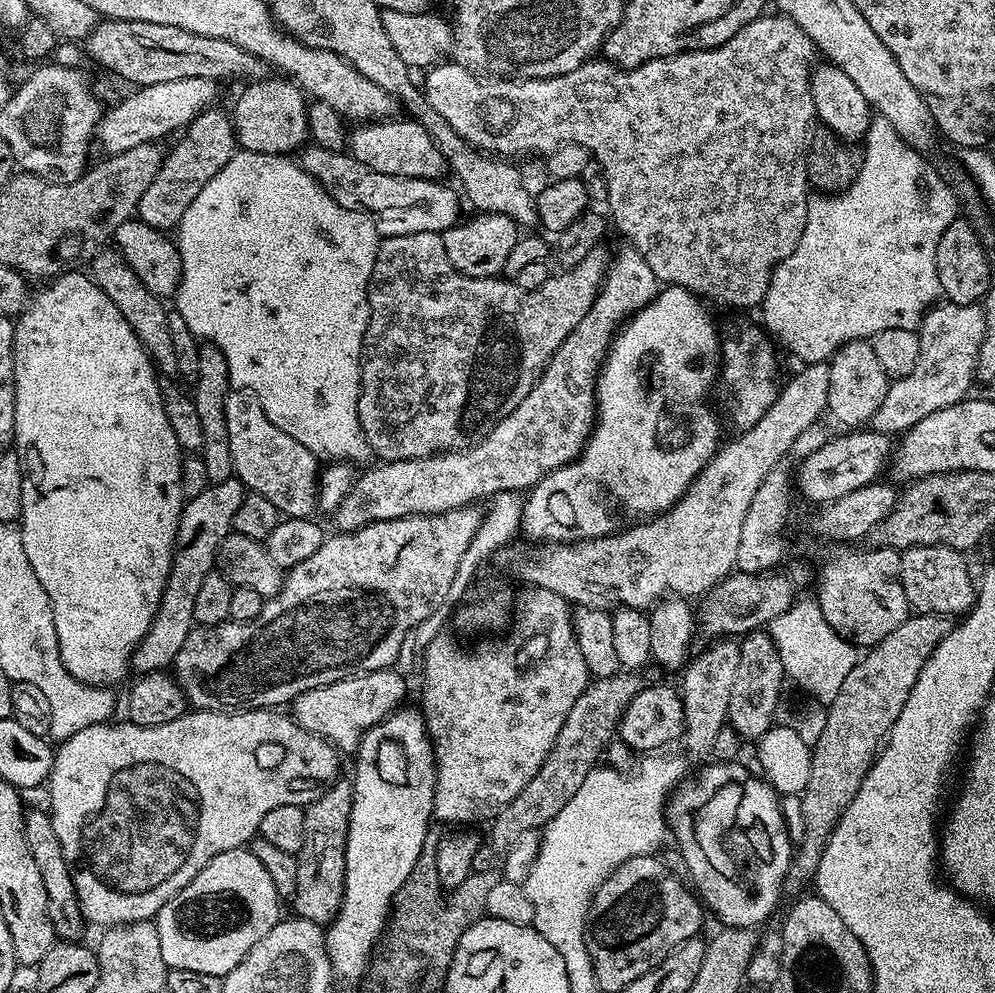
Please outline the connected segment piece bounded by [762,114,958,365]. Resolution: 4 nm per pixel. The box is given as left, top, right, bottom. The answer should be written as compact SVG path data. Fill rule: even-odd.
M876 114L871 117L871 124L866 135L866 143L863 145L864 161L860 167L859 174L854 178L854 182L842 192L835 194L816 194L809 199L808 213L806 214L806 226L798 246L794 246L794 254L790 254L786 259L772 271L770 286L766 290L766 298L762 305L764 312L763 327L769 333L776 332L781 342L800 359L801 365L822 364L831 361L832 356L846 342L851 340L868 340L874 334L882 334L882 330L910 330L917 331L922 322L925 312L933 307L941 299L940 283L938 282L938 270L936 269L936 255L938 254L938 241L942 239L942 234L946 234L946 226L958 218L956 212L956 196L952 193L952 188L940 177L940 172L927 159L925 153L919 152L917 148L912 148L886 122L886 118Z

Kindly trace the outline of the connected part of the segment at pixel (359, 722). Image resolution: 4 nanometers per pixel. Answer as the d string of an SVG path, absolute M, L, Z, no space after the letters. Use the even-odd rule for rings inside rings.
M392 668L359 672L356 676L347 676L338 682L298 694L291 701L290 715L301 728L329 740L333 748L341 753L352 754L360 747L360 740L368 729L381 724L405 703L404 695L407 692L407 682Z

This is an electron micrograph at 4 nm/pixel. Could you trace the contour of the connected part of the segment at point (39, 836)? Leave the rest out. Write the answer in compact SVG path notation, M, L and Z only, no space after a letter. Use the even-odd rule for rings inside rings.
M29 807L25 811L26 846L30 846L30 854L34 854L34 866L38 866L38 874L42 874L42 886L46 886L46 902L53 933L60 940L76 942L81 939L80 931L86 928L86 921L80 912L78 894L74 890L72 875L68 870L66 858L62 854L62 844L58 842L58 834L54 834L54 822L51 815L43 807L41 808Z

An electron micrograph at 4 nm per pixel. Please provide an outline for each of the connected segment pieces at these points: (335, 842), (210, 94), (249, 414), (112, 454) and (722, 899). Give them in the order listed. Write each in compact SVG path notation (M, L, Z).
M337 778L325 788L317 800L304 808L306 814L306 842L298 857L298 890L290 897L297 917L327 926L342 906L344 875L346 874L346 834L352 805L352 782Z
M174 78L172 82L145 84L132 90L125 100L120 100L112 109L105 111L98 125L98 144L108 154L130 150L130 146L150 144L162 140L171 132L179 133L188 123L213 103L217 81L210 78Z
M243 390L229 391L224 400L226 434L230 434L230 458L234 458L234 476L248 492L262 494L287 518L300 512L305 518L318 508L318 481L321 461L302 442L290 438L262 410L258 398Z
M69 270L53 279L49 288L44 288L40 293L33 295L29 299L27 308L15 317L14 327L12 330L12 357L14 358L14 387L16 388L16 401L14 402L14 430L12 431L12 439L14 441L14 450L20 459L22 466L22 514L18 521L18 527L22 534L22 546L26 546L26 558L30 558L30 566L34 570L34 574L38 574L38 582L42 582L42 590L46 590L46 594L52 603L52 613L54 614L54 630L58 634L58 650L60 657L64 663L64 669L67 670L74 679L81 680L84 684L93 686L116 686L120 679L127 672L130 672L132 663L132 651L142 642L142 638L150 630L152 620L156 616L157 610L162 602L162 594L164 587L168 581L170 574L170 566L172 565L172 554L176 547L176 531L178 530L178 522L180 521L180 512L183 510L186 499L180 489L180 464L182 459L182 449L178 438L174 438L174 426L170 426L170 418L166 418L166 410L162 406L162 394L160 393L160 380L156 365L152 363L151 357L148 356L147 350L142 342L133 332L130 322L126 320L115 306L114 302L106 296L106 294L98 287L91 275L84 276L80 270Z
M708 764L697 774L696 780L681 783L669 796L666 805L666 824L671 839L672 836L676 839L675 847L686 858L691 883L703 907L711 915L713 912L725 928L756 930L777 911L780 888L782 892L794 851L784 824L781 797L767 780L756 776L751 776L738 764Z

